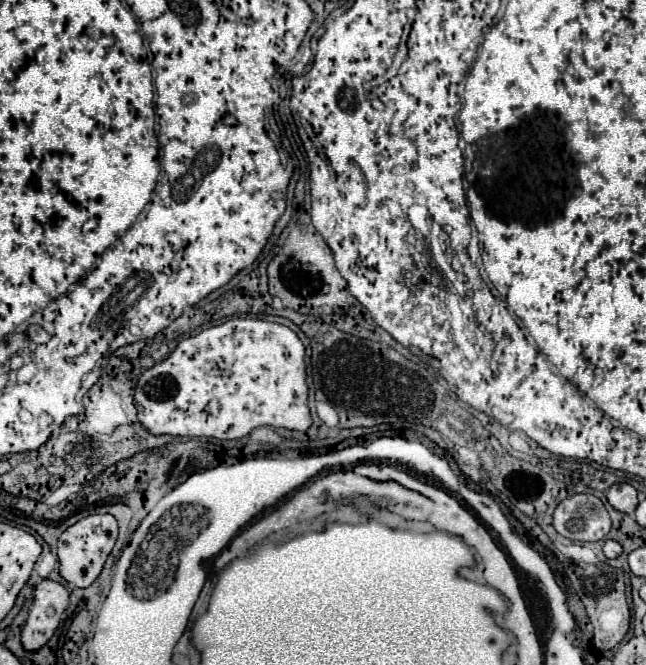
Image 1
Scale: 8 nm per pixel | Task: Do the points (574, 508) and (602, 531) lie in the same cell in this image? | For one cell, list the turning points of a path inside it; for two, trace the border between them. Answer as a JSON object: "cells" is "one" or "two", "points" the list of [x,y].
{"cells":"one","points":[[606,527]]}

